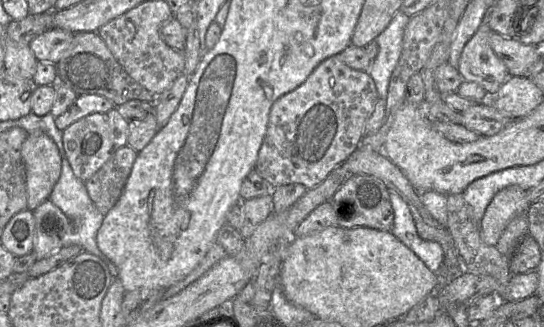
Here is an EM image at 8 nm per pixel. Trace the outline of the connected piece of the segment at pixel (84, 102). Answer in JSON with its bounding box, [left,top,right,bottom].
[55,95,115,131]

